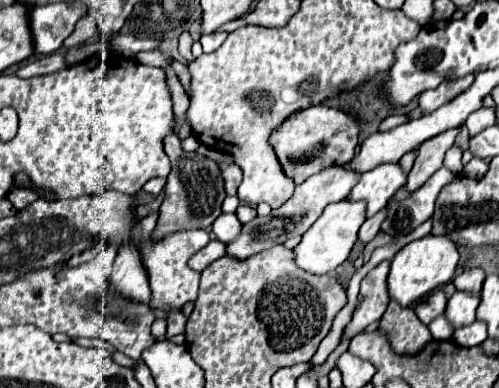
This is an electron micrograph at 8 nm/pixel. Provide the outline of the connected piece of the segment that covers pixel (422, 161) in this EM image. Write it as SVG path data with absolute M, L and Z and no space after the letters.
M450 129L442 135L436 135L434 139L428 139L420 149L418 149L418 159L408 173L408 183L406 191L416 191L420 189L442 165L444 165L444 155L446 151L454 145L454 137L458 135L460 129Z

